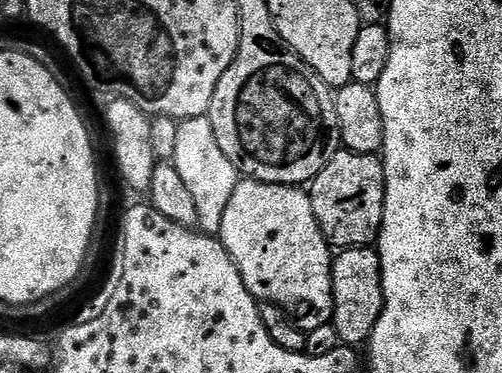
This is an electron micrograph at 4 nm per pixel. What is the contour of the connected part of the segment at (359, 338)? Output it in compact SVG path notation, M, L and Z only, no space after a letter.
M351 246L342 249L333 259L333 320L338 339L350 348L366 345L385 310L381 255L368 246Z

